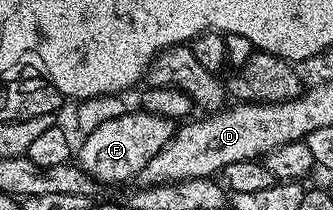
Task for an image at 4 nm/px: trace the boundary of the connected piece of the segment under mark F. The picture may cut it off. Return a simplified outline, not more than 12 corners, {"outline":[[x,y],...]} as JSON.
{"outline":[[126,110],[86,134],[75,159],[121,183],[167,145],[174,120]]}

